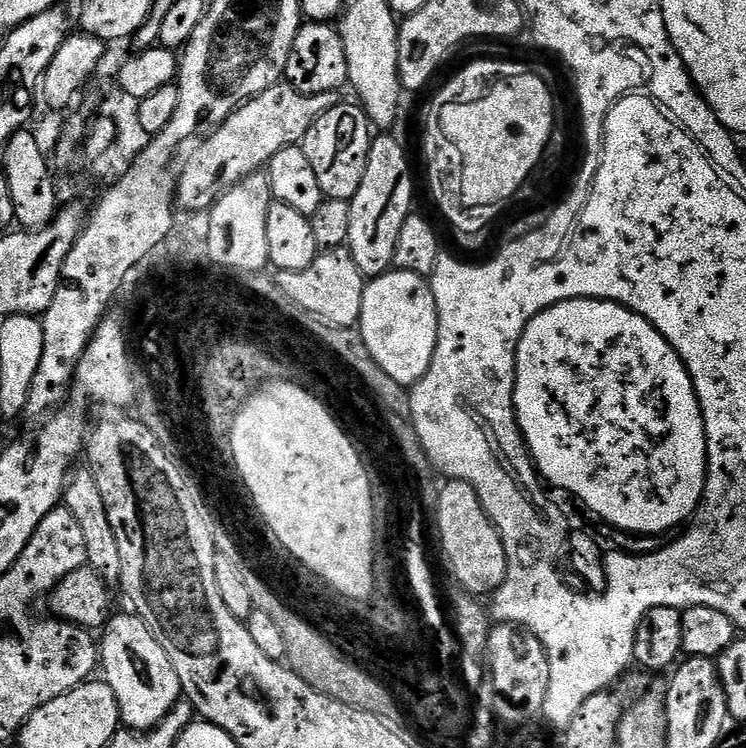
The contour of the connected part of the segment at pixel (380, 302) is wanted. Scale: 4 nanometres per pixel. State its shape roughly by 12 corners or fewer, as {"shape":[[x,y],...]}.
{"shape":[[369,279],[358,327],[394,382],[418,383],[438,342],[431,283]]}

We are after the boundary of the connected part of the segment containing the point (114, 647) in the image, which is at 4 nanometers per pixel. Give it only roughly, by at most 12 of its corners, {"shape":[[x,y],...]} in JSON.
{"shape":[[139,616],[98,644],[121,725],[149,732],[182,699],[178,673]]}

